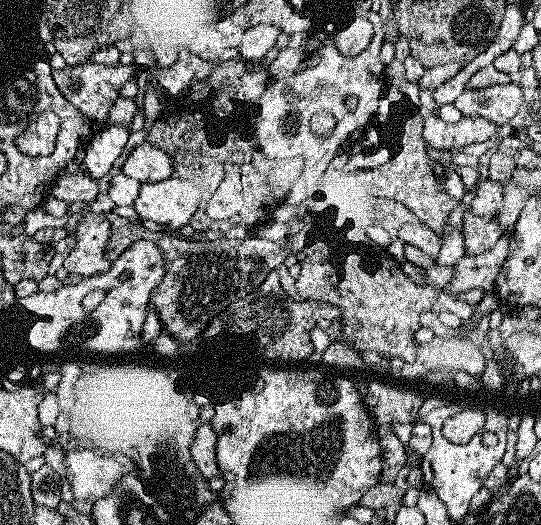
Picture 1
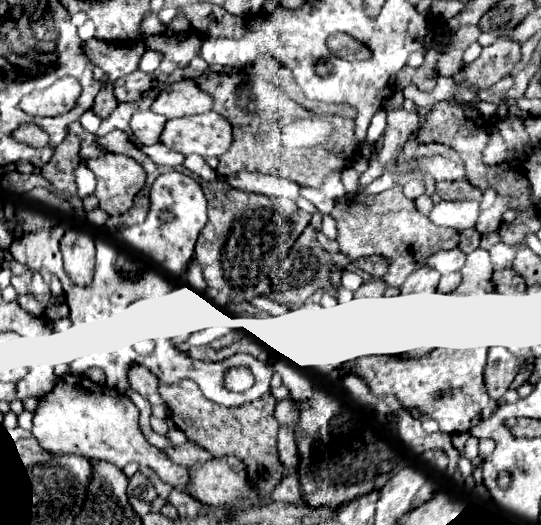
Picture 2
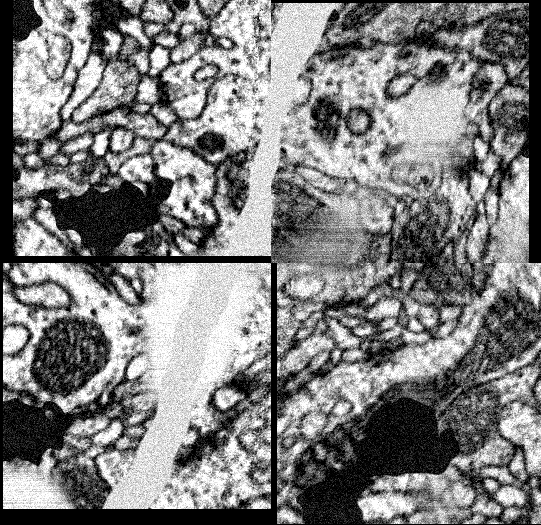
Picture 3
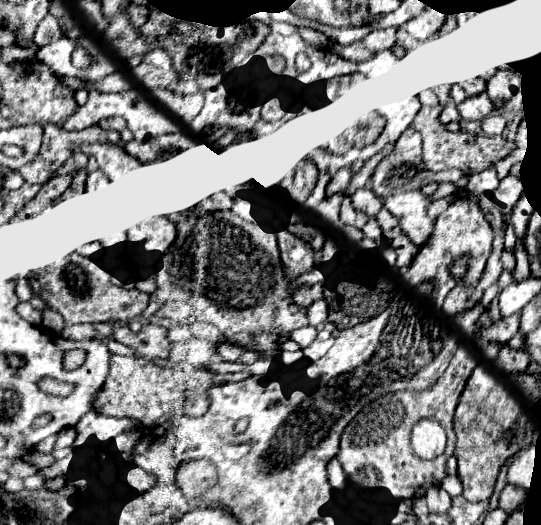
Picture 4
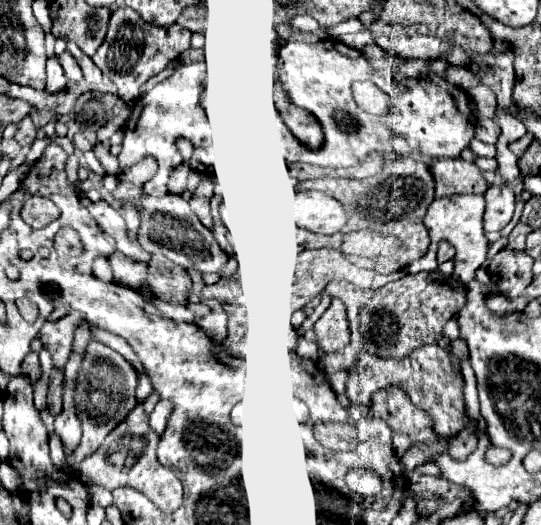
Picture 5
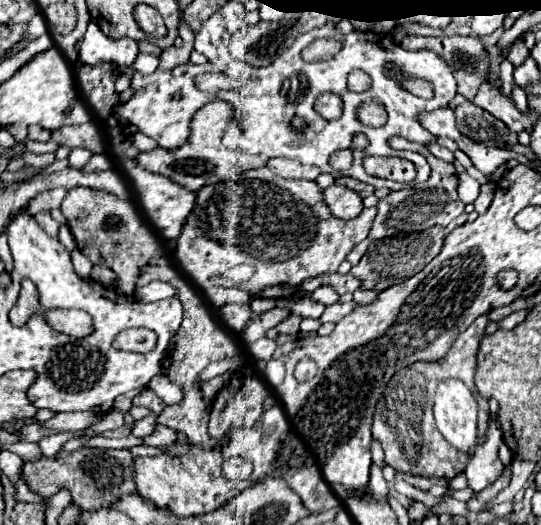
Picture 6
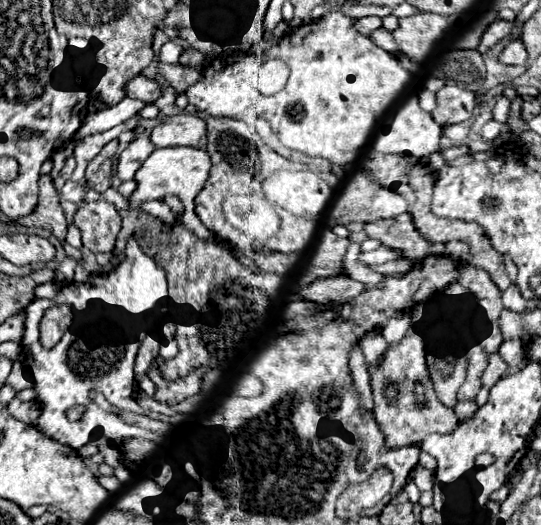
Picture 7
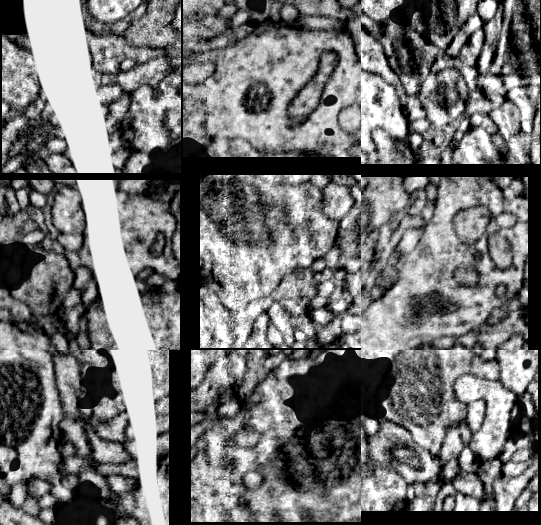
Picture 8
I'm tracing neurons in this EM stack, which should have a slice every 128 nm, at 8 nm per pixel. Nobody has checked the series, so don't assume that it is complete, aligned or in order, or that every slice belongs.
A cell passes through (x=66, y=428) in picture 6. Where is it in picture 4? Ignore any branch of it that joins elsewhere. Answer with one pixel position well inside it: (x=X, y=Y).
(x=23, y=470)

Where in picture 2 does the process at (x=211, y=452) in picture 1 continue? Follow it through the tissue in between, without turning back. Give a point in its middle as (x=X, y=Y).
(x=286, y=412)

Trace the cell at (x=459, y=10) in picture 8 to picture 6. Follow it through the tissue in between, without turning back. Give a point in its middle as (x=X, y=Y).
(x=469, y=60)

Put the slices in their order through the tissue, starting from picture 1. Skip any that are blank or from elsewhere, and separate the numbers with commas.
1, 2, 7, 5, 8, 3, 6, 4

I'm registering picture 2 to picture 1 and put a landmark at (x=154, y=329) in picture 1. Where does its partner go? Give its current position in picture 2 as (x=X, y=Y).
(x=203, y=273)

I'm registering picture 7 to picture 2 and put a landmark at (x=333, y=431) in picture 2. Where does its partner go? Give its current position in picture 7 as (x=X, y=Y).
(x=240, y=453)

